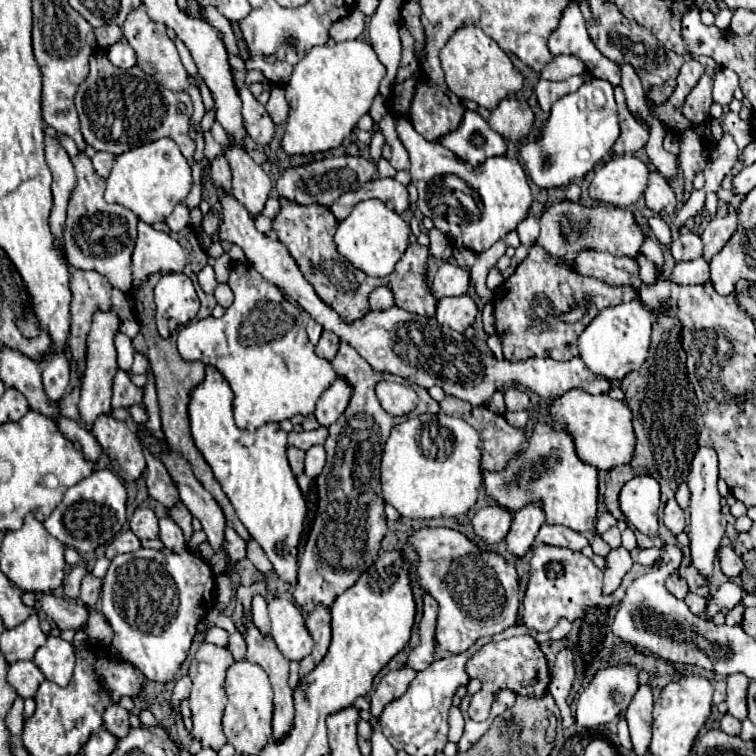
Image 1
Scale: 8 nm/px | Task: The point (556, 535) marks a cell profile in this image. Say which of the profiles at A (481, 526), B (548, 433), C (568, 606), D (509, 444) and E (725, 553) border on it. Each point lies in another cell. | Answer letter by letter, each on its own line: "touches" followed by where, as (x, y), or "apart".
A: apart
B: touches (567, 526)
C: touches (558, 545)
D: apart
E: apart

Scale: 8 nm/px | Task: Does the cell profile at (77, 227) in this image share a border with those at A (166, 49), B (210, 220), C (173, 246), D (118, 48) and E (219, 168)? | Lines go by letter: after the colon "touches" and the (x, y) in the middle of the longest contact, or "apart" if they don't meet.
A: apart
B: apart
C: touches (132, 253)
D: apart
E: apart

